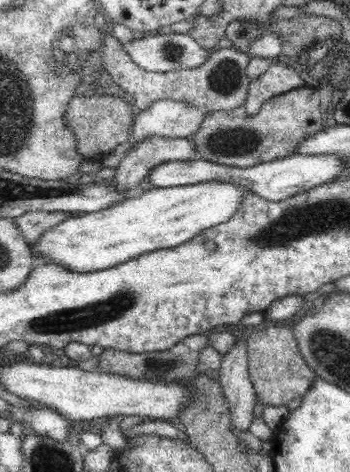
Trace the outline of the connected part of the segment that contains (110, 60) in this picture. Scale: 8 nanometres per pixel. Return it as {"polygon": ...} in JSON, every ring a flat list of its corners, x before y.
{"polygon":[[103,27,101,40,104,40,103,65,111,76,114,89,120,94,128,94,132,99,136,113,148,109,155,101,170,99,186,102,202,111,203,115,213,114,214,111,230,111,238,108,247,99,251,79,247,76,247,65,250,57,233,49,220,49,214,51,204,63,192,69,178,69,168,73,146,72,138,68,130,56,127,55,123,45,112,35,108,28]]}

